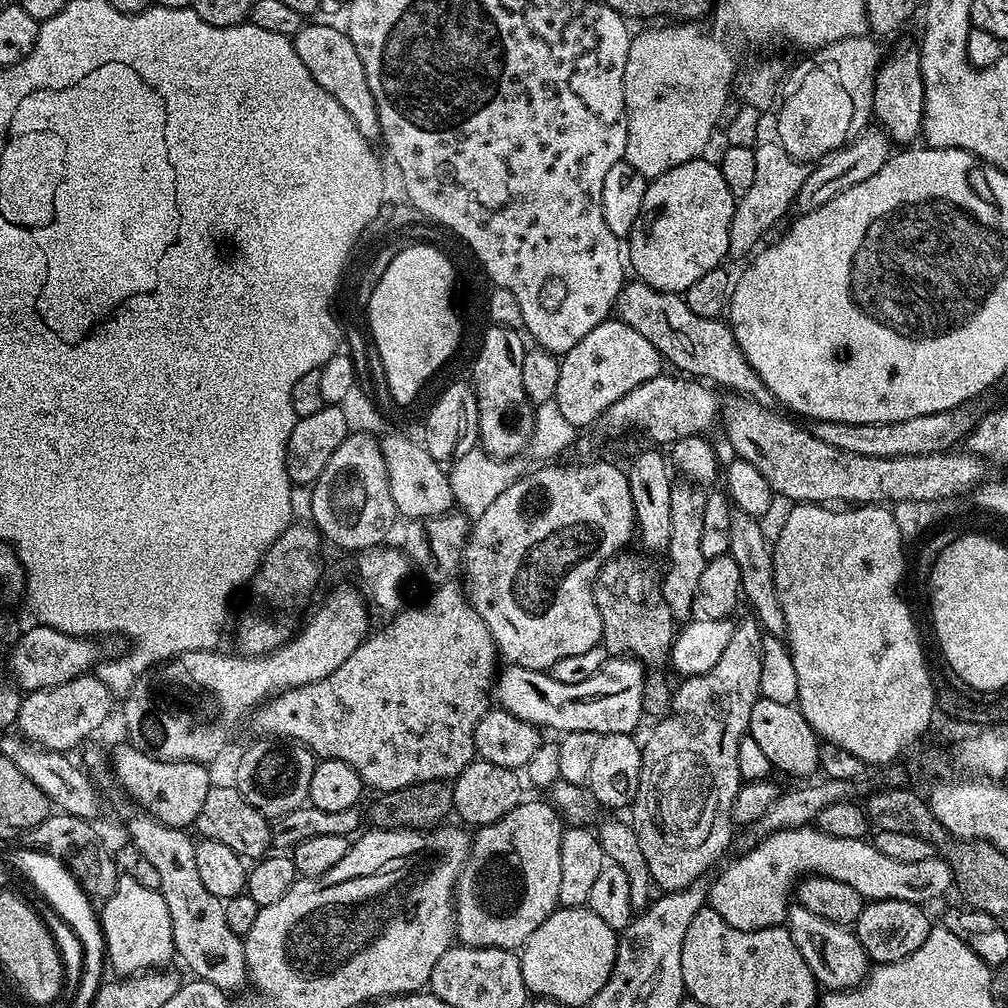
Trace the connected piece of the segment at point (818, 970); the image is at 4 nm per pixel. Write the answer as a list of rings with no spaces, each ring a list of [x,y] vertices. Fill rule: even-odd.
[[[799,902],[789,907],[786,927],[794,938],[806,966],[814,974],[817,985],[824,990],[847,990],[858,988],[868,978],[870,961],[862,942],[858,942],[851,927],[835,924],[826,918],[818,918],[811,910],[806,910]]]

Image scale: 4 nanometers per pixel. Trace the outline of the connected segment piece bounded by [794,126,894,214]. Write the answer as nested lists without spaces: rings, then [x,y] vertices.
[[[876,126],[865,128],[860,135],[852,139],[851,144],[829,152],[809,171],[806,182],[802,182],[802,190],[798,190],[796,195],[795,211],[803,214],[810,210],[818,210],[818,206],[842,194],[842,190],[850,190],[850,186],[858,186],[858,182],[866,182],[870,174],[878,174],[878,170],[882,170],[882,166],[893,152],[894,145],[888,139],[887,132]]]

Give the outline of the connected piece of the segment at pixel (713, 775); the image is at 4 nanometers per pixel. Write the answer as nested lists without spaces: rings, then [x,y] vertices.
[[[755,619],[739,621],[736,624],[734,635],[730,637],[730,643],[726,645],[726,650],[722,650],[718,662],[714,662],[714,666],[710,666],[710,670],[706,670],[706,674],[698,674],[697,676],[689,676],[681,679],[680,685],[675,685],[672,694],[672,710],[667,716],[655,721],[656,729],[645,739],[642,744],[642,762],[640,763],[640,781],[638,782],[638,790],[636,798],[630,805],[630,823],[632,828],[638,834],[638,846],[642,846],[642,854],[646,858],[646,866],[648,872],[652,875],[652,883],[661,893],[678,892],[690,886],[695,880],[703,880],[709,874],[708,871],[715,866],[720,860],[720,855],[727,850],[732,844],[732,831],[734,825],[732,823],[732,807],[734,806],[734,798],[738,794],[742,783],[740,771],[738,770],[738,746],[742,742],[742,738],[748,735],[748,723],[750,722],[750,710],[754,710],[754,702],[761,699],[760,683],[762,682],[762,650],[764,649],[764,637],[766,635],[763,628],[756,623]]]

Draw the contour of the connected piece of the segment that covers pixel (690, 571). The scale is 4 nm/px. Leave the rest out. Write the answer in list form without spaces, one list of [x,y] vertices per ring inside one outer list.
[[[691,482],[673,483],[670,490],[670,546],[666,553],[668,569],[662,575],[662,587],[666,606],[670,606],[670,614],[677,622],[687,621],[696,608],[698,582],[706,563],[702,554],[702,517],[705,510],[706,492],[701,485]]]

